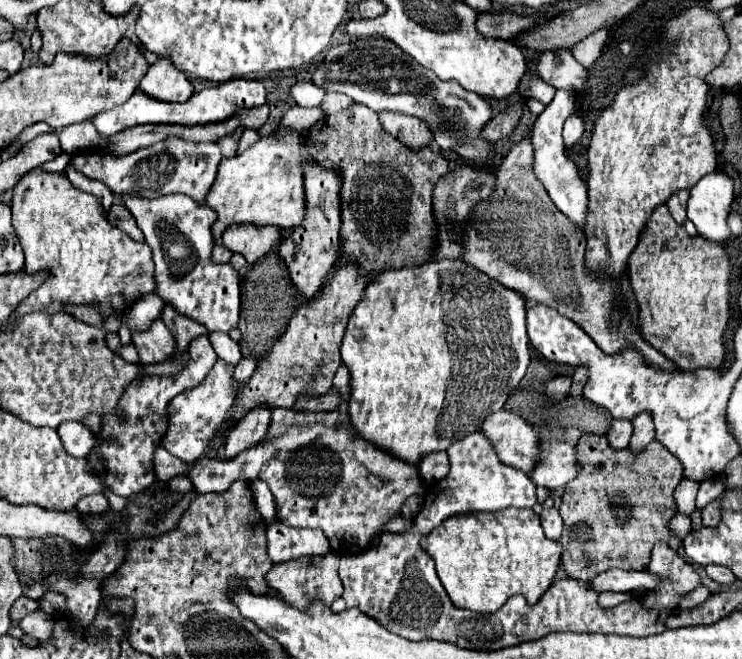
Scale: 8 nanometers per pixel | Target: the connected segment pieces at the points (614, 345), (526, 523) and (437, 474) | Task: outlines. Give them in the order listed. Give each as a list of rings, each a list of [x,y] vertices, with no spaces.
[[[530,133],[516,143],[502,161],[496,171],[494,195],[484,199],[474,209],[472,223],[462,233],[460,241],[464,243],[466,263],[480,269],[490,279],[522,293],[524,297],[558,309],[560,315],[566,315],[580,325],[604,353],[612,355],[634,343],[650,365],[668,371],[676,369],[676,365],[662,353],[644,343],[640,333],[632,329],[628,315],[624,315],[622,323],[614,331],[608,329],[614,299],[622,293],[618,291],[618,285],[598,281],[584,269],[586,237],[582,231],[574,231],[574,227],[570,227],[570,221],[554,207],[548,191],[534,175],[534,147]]]
[[[532,509],[450,517],[424,537],[422,547],[436,561],[438,577],[452,605],[478,613],[498,611],[512,595],[524,595],[528,605],[538,603],[560,567],[560,543],[546,539]]]
[[[432,451],[428,455],[422,455],[418,467],[420,467],[420,475],[426,483],[438,483],[450,471],[448,453],[446,451]]]

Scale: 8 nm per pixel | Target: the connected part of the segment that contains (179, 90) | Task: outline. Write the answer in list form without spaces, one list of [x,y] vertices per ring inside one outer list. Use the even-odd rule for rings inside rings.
[[[168,57],[150,63],[146,75],[140,81],[140,89],[146,91],[146,95],[176,103],[190,99],[190,95],[194,93],[192,81],[182,71],[178,71]]]

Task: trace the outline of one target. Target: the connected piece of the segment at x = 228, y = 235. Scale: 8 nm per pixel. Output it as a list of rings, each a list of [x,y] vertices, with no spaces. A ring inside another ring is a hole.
[[[228,227],[222,235],[224,247],[228,247],[232,253],[244,255],[248,263],[258,261],[264,257],[270,249],[274,249],[282,241],[282,229],[280,227]]]

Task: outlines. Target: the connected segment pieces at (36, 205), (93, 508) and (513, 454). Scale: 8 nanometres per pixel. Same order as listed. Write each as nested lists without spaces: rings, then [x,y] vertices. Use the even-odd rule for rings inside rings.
[[[40,169],[26,173],[14,187],[12,225],[24,249],[24,271],[28,275],[34,275],[38,271],[50,273],[48,279],[18,305],[14,311],[16,319],[22,319],[28,313],[66,313],[66,305],[92,305],[98,307],[102,321],[106,321],[112,313],[126,313],[140,297],[150,295],[156,289],[152,249],[146,243],[138,243],[118,227],[110,225],[102,203],[94,195],[72,187],[64,173],[44,173]],[[110,295],[122,295],[122,311],[118,309],[118,301],[112,301]]]
[[[102,493],[96,495],[86,495],[78,501],[76,511],[80,511],[82,515],[92,515],[92,513],[106,513],[110,509],[108,499]]]
[[[502,409],[494,415],[488,415],[480,431],[486,435],[504,465],[524,473],[532,471],[538,459],[538,435],[530,423],[516,413]]]

